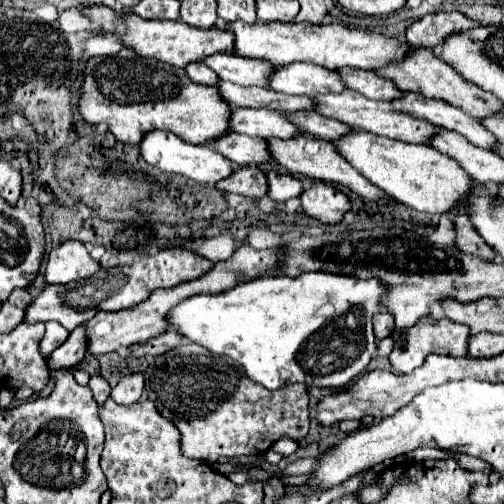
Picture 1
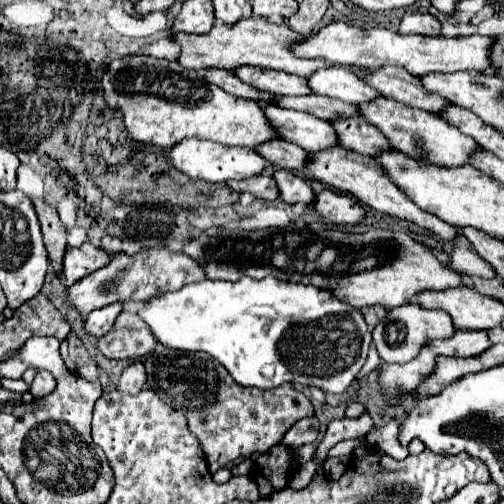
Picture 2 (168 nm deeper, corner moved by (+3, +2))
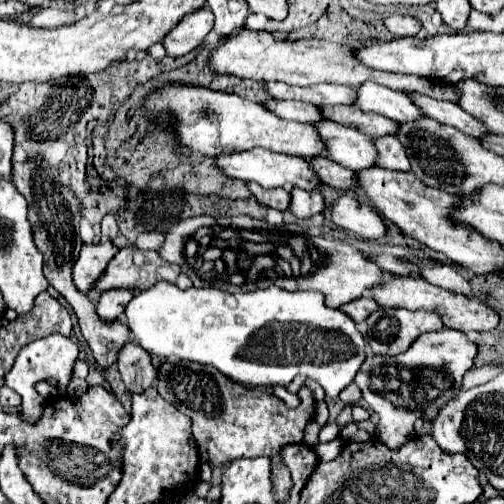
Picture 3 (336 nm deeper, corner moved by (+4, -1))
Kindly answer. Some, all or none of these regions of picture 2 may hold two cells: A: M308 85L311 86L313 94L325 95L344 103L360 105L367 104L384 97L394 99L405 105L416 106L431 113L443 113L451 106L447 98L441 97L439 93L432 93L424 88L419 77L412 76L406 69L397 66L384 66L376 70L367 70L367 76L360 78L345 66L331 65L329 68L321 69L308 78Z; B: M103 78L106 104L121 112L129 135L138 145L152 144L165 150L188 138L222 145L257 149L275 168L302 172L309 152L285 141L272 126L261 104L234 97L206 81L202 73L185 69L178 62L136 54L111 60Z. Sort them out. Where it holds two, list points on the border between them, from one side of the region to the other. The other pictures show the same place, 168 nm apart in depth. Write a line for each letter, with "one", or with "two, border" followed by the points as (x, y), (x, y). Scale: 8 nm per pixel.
A: two, border (362, 79), (367, 81), (383, 96)
B: two, border (281, 136), (268, 140), (256, 148)

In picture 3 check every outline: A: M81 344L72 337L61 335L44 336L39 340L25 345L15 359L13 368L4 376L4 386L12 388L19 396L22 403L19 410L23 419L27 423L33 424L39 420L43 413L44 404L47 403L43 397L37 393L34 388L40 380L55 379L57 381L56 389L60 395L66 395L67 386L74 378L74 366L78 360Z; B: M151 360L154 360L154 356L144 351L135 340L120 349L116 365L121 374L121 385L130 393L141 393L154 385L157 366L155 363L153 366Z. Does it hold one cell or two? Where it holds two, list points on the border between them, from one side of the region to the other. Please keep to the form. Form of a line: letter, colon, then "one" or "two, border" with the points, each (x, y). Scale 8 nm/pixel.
A: one
B: one

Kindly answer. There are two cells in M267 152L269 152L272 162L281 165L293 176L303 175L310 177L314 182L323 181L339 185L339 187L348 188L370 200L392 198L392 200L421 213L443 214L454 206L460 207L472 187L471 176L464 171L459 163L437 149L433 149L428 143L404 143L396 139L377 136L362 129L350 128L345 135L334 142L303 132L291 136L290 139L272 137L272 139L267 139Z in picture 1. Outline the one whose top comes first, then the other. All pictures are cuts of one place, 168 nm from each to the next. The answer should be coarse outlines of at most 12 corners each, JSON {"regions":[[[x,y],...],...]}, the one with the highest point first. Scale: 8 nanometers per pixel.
{"regions":[[[350,128],[339,155],[421,213],[460,207],[472,187],[428,143]],[[300,132],[267,139],[272,162],[293,176],[388,198],[339,155],[334,142]]]}

